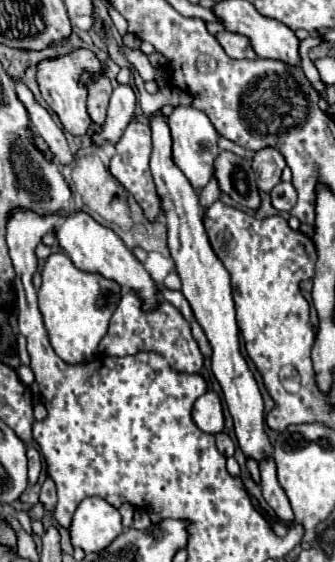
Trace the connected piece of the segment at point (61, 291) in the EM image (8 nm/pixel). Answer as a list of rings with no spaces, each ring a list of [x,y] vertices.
[[[51,253],[43,265],[41,277],[43,277],[43,283],[39,289],[39,311],[43,315],[43,323],[45,323],[45,329],[49,333],[49,341],[55,353],[67,363],[91,361],[97,355],[97,345],[105,337],[111,315],[117,309],[117,303],[121,299],[119,283],[113,279],[105,279],[99,273],[87,273],[87,271],[81,273],[81,269],[77,269],[65,253]]]

